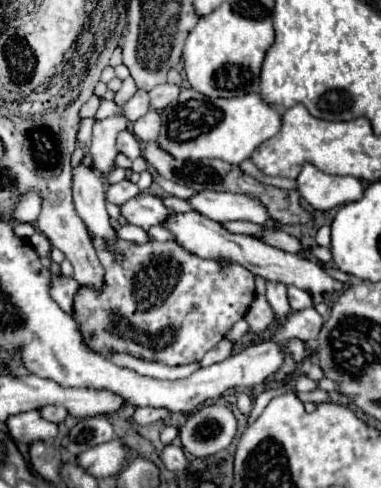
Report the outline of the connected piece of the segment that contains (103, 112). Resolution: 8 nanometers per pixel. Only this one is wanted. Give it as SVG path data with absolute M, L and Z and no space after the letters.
M102 100L102 102L100 102L100 108L98 108L96 116L94 116L94 120L104 120L104 118L108 118L110 114L118 114L118 106L114 106L112 100Z

